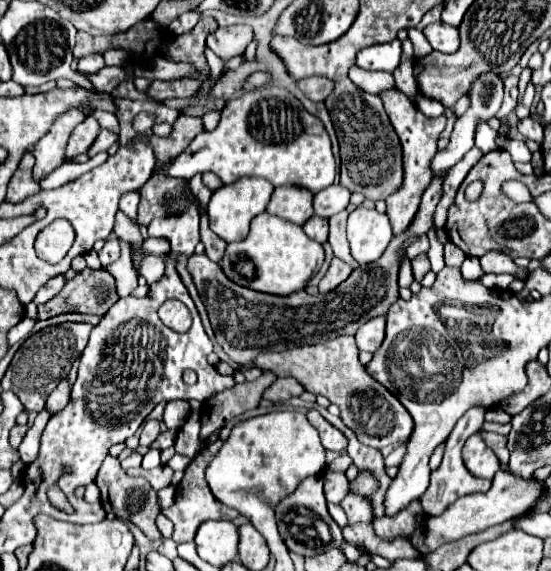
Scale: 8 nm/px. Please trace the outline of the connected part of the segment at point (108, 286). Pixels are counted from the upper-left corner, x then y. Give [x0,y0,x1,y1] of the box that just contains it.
[37,268,119,320]

